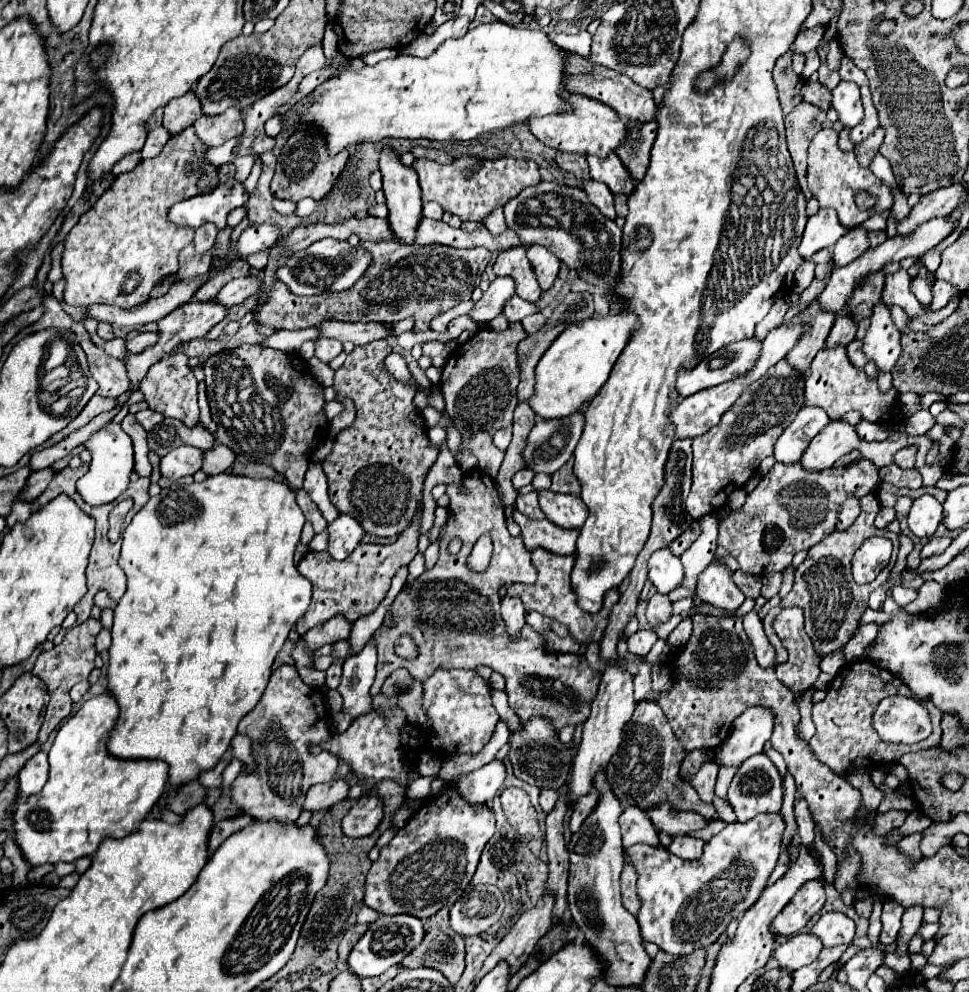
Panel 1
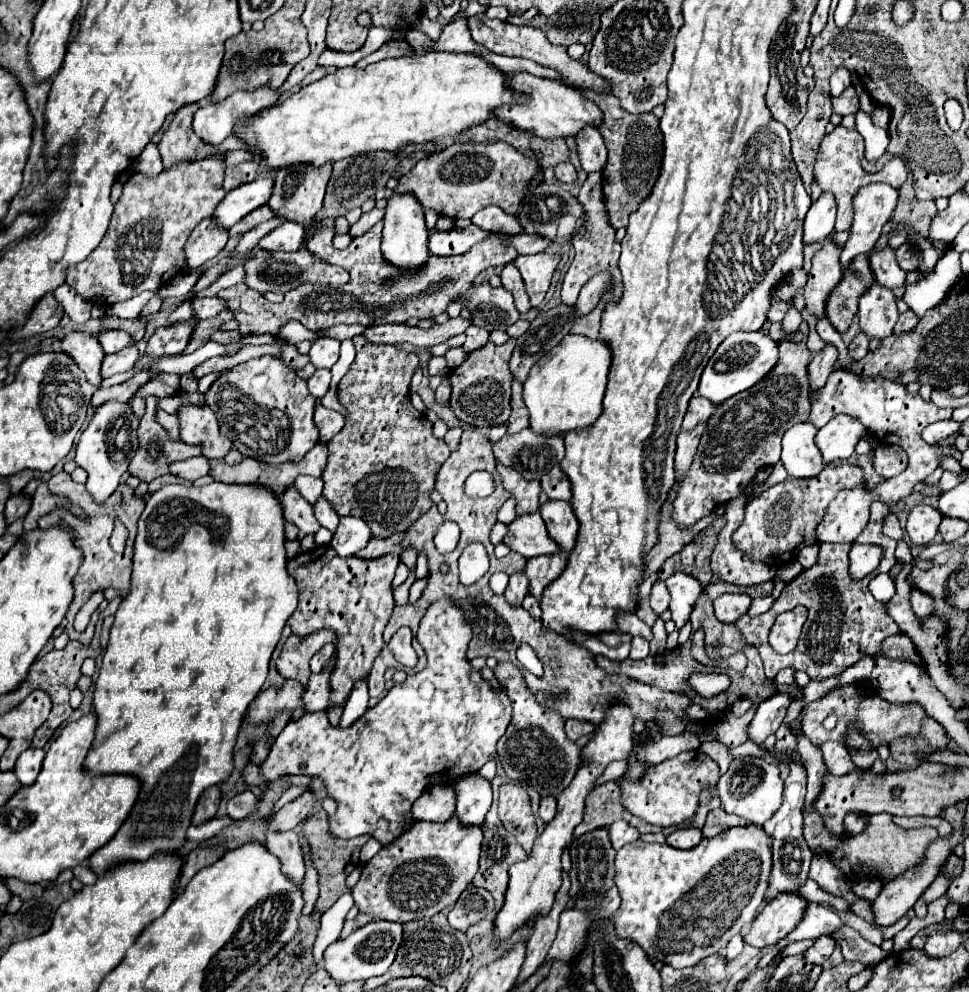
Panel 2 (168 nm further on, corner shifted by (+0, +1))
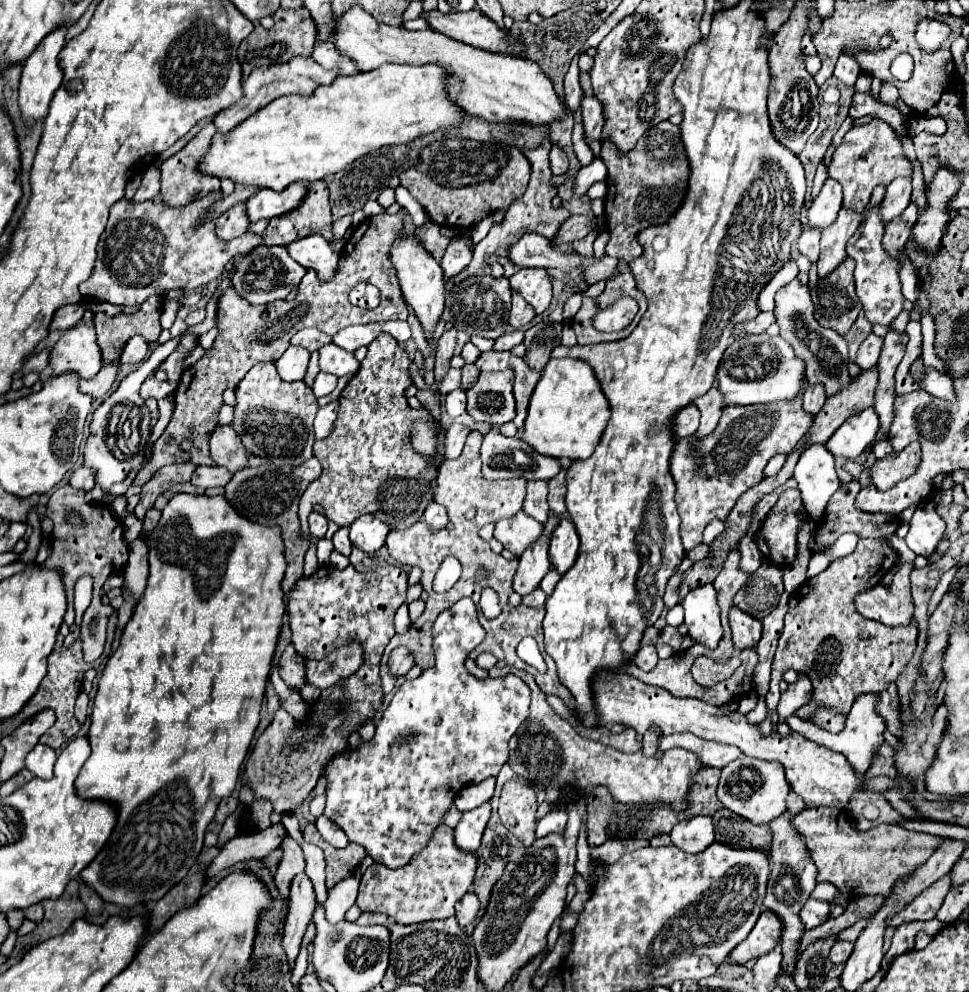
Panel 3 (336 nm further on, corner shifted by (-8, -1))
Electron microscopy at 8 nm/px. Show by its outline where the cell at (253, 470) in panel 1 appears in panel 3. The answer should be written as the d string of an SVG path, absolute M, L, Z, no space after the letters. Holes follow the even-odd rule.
M311 512L309 514L309 530L315 538L323 538L327 532L327 518L317 512Z

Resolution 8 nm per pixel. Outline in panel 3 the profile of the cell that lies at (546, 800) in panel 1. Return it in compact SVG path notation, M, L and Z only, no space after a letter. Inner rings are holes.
M551 810L543 820L537 822L535 826L535 836L537 838L543 838L547 834L561 834L565 830L565 824L567 824L567 810Z

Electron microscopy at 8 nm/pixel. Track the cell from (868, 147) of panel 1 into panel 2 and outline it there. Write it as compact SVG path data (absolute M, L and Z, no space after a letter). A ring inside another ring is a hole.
M877 106L877 108L873 110L873 116L871 116L871 118L873 118L873 124L875 124L875 126L887 128L887 124L889 124L889 110Z

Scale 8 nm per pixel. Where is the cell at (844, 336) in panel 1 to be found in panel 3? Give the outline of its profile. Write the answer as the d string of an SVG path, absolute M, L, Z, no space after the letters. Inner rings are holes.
M817 384L817 386L809 386L807 390L805 390L805 394L803 394L803 410L807 412L807 414L817 414L817 410L821 410L821 406L825 404L825 390L823 390L823 386L821 384Z

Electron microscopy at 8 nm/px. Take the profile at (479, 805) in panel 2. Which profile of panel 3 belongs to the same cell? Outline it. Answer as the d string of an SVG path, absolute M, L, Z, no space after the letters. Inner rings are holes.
M485 802L483 806L479 806L471 812L465 812L463 818L459 820L459 824L455 826L455 832L453 832L455 846L461 850L475 852L477 846L481 844L481 836L483 836L485 824L489 820L489 814L491 814L489 802Z

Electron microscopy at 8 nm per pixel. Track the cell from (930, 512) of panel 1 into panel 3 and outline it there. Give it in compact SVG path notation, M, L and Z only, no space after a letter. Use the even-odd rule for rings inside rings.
M923 502L917 506L911 522L909 522L909 534L905 538L907 546L917 556L931 556L943 538L945 522L935 512L935 506L931 502Z

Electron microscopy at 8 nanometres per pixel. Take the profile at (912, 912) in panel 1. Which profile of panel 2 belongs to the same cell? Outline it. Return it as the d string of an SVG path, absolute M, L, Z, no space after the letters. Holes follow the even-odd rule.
M937 876L937 880L933 880L933 884L923 892L921 900L925 900L927 904L931 904L933 900L941 898L947 892L947 886L951 884L951 880L947 876Z

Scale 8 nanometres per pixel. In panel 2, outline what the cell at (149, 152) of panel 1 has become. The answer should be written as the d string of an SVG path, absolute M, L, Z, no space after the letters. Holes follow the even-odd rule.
M149 142L145 146L145 150L141 152L141 156L133 162L133 170L135 172L141 172L145 176L157 176L157 172L163 170L163 164L161 164L161 154L157 152L157 144Z

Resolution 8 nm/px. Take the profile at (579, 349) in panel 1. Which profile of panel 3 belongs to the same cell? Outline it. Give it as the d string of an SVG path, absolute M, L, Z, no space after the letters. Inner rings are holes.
M551 358L533 390L521 440L533 446L537 454L549 458L583 460L593 454L607 420L609 402L603 396L599 380L595 378L589 364L573 358Z

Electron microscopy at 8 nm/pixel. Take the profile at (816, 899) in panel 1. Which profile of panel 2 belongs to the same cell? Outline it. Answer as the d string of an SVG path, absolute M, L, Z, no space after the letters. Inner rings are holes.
M781 892L757 914L747 936L743 934L743 940L755 948L777 944L801 922L805 906L809 906L809 902L799 894Z

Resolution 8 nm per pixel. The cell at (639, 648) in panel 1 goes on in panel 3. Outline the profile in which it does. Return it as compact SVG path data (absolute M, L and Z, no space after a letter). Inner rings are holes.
M643 646L639 652L637 652L637 656L635 656L635 664L637 664L637 668L641 668L641 670L645 670L645 672L649 672L649 670L653 670L653 666L657 664L657 652L655 652L655 646Z

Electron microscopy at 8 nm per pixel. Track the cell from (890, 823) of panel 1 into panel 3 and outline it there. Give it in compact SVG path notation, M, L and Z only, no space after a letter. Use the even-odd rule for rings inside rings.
M817 806L805 808L793 818L793 826L801 832L809 858L817 866L817 882L831 882L837 886L839 894L833 904L847 908L849 898L875 896L881 894L889 898L897 880L905 880L921 866L935 848L941 844L941 838L921 832L909 832L897 824L881 824L871 830L857 830L851 816L837 810L837 806Z

